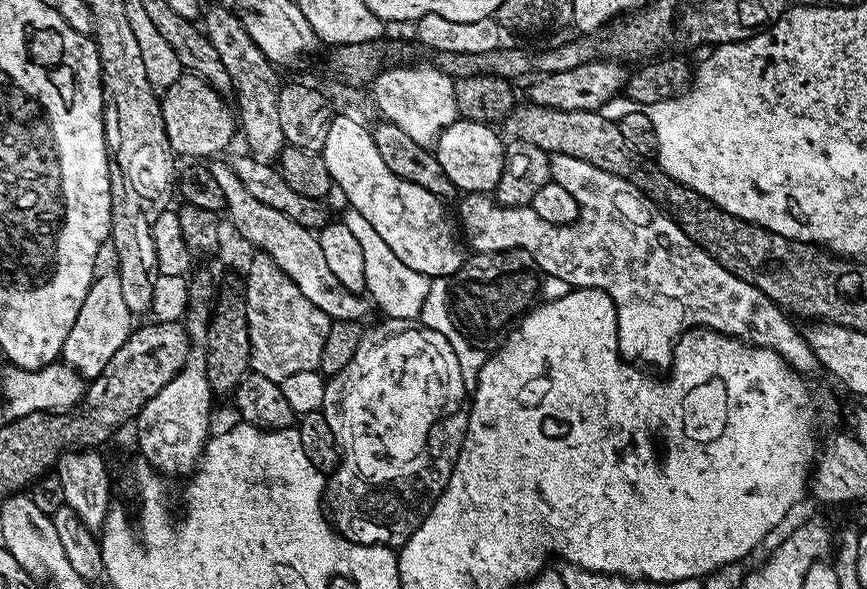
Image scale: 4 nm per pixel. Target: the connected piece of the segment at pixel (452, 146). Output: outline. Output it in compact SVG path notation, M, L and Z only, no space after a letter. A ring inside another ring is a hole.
M457 118L434 141L434 151L442 170L446 170L446 178L464 194L488 194L498 186L498 178L502 178L504 165L505 141L500 141L497 129L490 124Z

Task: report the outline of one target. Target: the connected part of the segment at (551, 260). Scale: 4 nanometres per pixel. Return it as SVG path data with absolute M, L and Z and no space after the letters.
M553 155L551 161L551 183L566 186L566 190L579 206L578 218L572 223L556 224L543 221L535 214L531 205L501 207L486 196L466 198L458 208L460 220L458 214L457 217L465 245L473 253L526 250L544 276L559 278L570 288L602 289L617 304L631 303L643 297L647 291L658 292L661 299L680 296L684 304L692 304L692 309L700 308L700 315L695 319L697 325L713 328L724 336L733 336L735 340L742 340L754 348L769 348L801 374L808 374L812 367L817 367L815 354L804 340L801 329L796 329L791 324L793 321L789 313L770 298L766 298L766 294L762 294L758 286L742 282L742 278L718 266L718 262L714 262L710 254L706 254L706 250L699 248L673 220L664 215L657 204L650 202L637 188L630 186L630 182L606 170L598 170L598 166L590 166L590 162L582 162L582 158Z

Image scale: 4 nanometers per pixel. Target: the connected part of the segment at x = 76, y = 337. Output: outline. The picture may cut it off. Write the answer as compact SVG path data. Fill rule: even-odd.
M114 272L104 275L101 273L93 279L92 286L87 291L82 307L78 310L78 315L70 328L70 333L67 334L60 355L63 363L75 369L86 380L97 377L134 330L132 320L134 314L123 301L120 277Z

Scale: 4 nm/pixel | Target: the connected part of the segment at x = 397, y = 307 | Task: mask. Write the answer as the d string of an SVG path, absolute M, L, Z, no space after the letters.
M348 208L345 213L345 216L342 216L342 223L362 245L362 259L366 261L364 287L371 303L375 307L377 304L389 316L385 316L389 321L419 321L416 319L419 318L420 311L423 310L424 303L428 300L428 291L431 290L433 281L429 277L418 274L418 270L410 270L410 266L398 262L398 258L394 258L394 250L390 250L390 246L386 246L386 242L382 242L382 238L378 238L374 226L370 226L370 222L366 222L366 218L362 218L362 214L358 214L358 210Z

